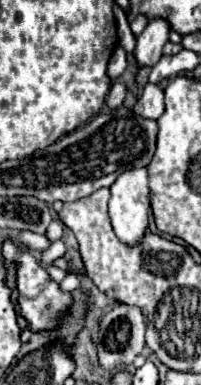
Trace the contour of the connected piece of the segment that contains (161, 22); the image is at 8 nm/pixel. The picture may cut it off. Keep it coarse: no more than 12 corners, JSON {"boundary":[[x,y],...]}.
{"boundary":[[152,19],[136,39],[134,61],[152,67],[162,57],[170,25]]}

